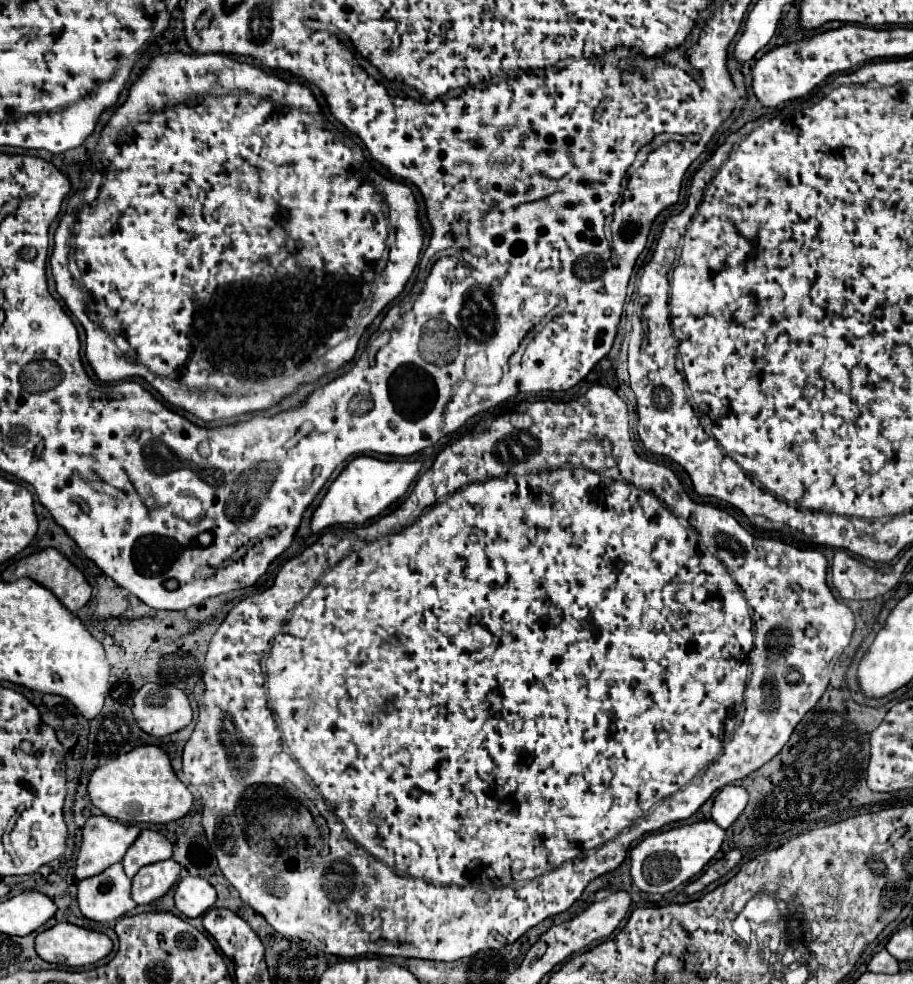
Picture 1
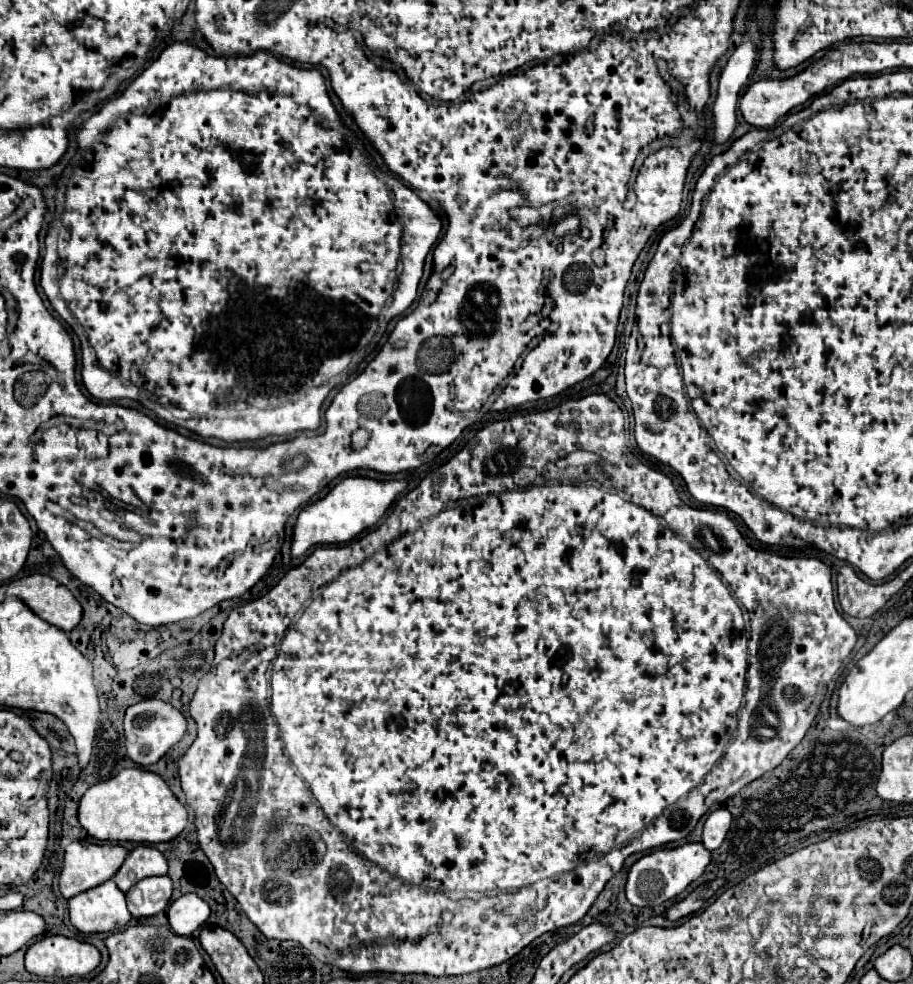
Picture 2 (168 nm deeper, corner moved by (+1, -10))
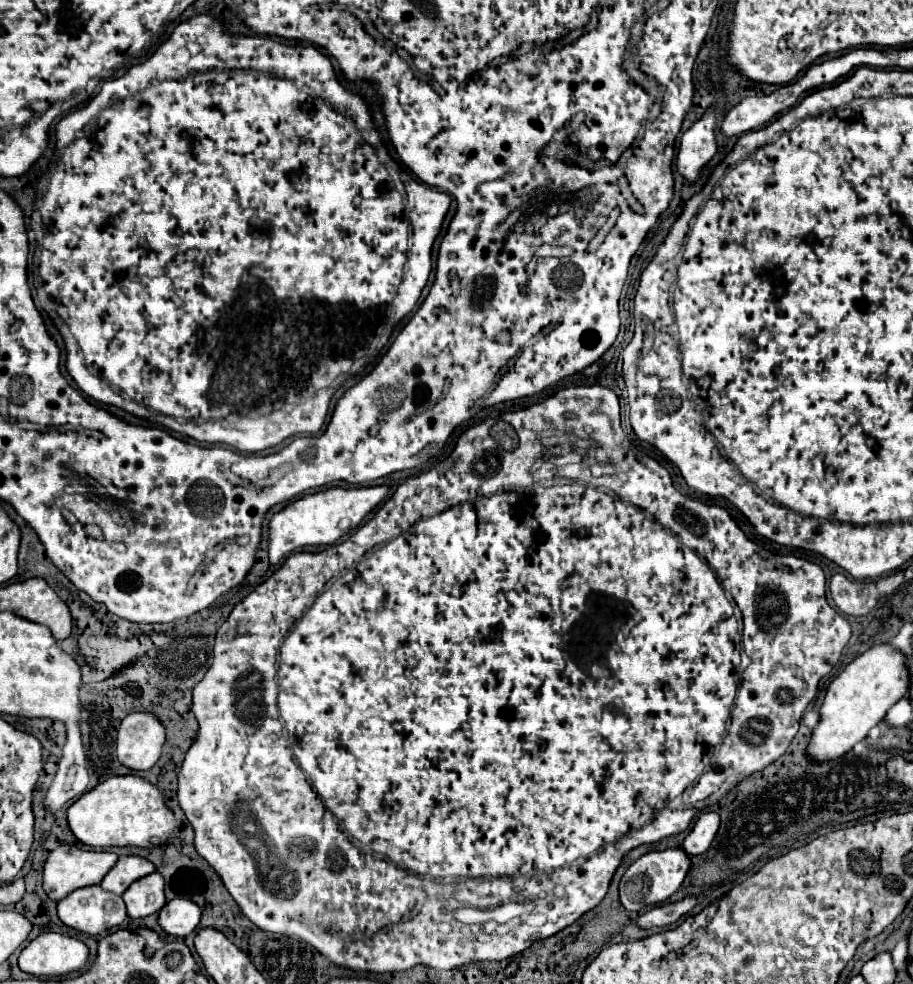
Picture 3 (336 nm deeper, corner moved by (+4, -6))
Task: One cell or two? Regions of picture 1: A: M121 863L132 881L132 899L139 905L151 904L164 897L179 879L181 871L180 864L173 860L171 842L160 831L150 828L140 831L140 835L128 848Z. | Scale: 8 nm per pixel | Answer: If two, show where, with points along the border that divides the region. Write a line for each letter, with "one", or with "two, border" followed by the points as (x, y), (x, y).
A: two, border (172, 858), (169, 857), (147, 863), (131, 879)

